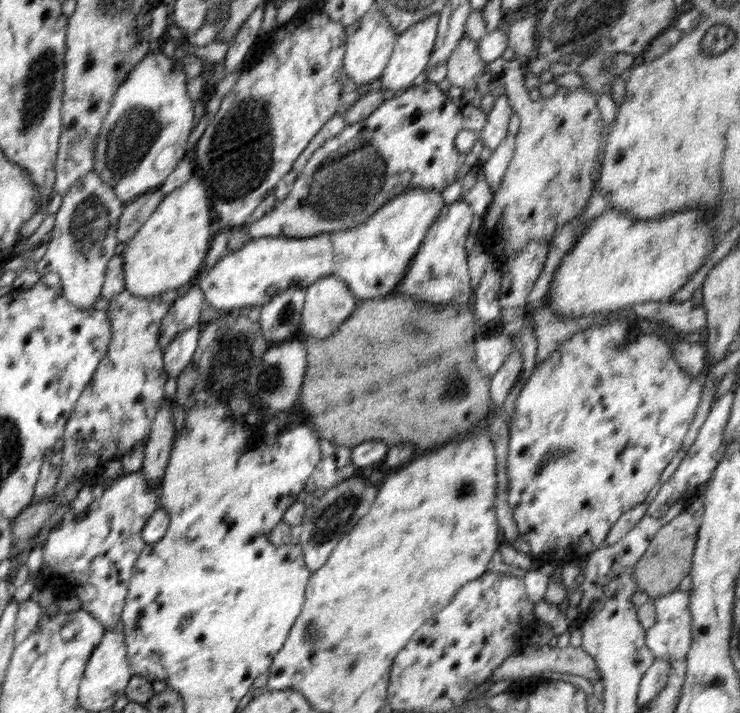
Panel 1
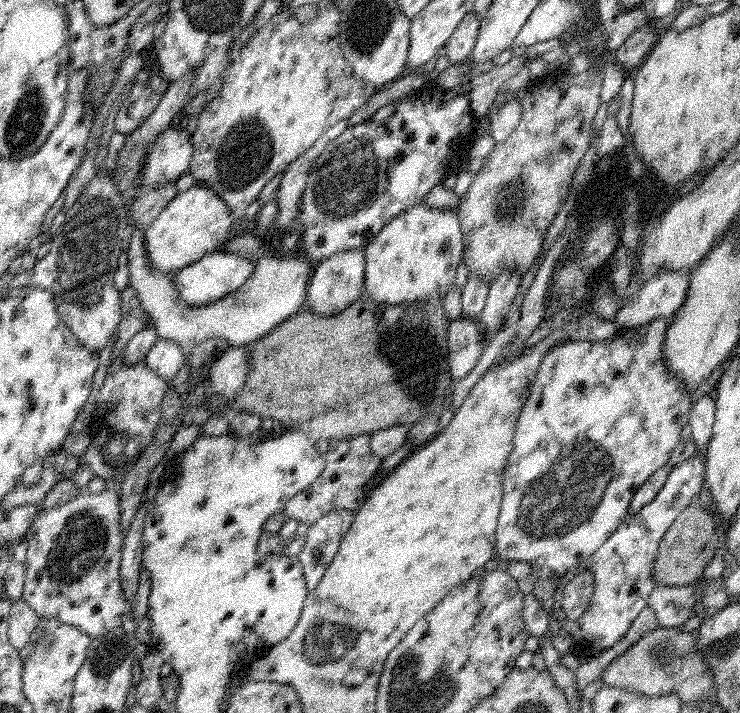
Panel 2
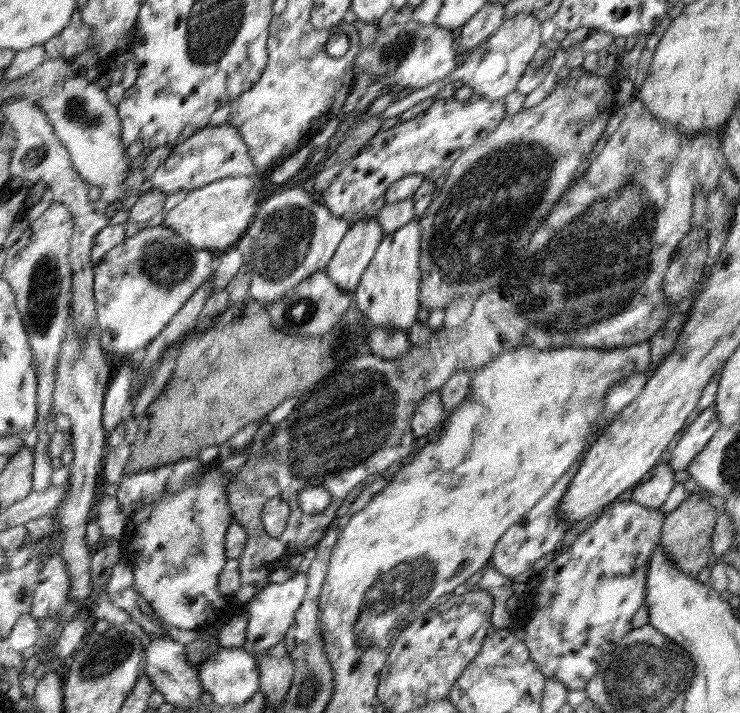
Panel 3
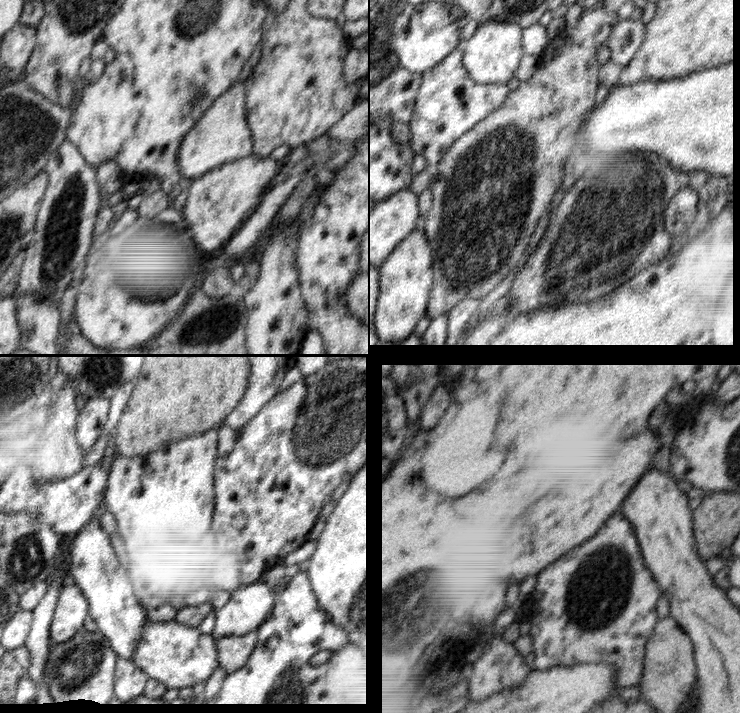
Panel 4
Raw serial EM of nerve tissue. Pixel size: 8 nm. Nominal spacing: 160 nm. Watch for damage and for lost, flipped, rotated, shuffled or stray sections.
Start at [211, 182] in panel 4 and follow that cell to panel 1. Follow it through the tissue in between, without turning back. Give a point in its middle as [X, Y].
[168, 251]

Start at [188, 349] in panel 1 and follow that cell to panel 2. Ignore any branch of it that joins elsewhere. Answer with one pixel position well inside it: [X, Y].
[165, 358]

